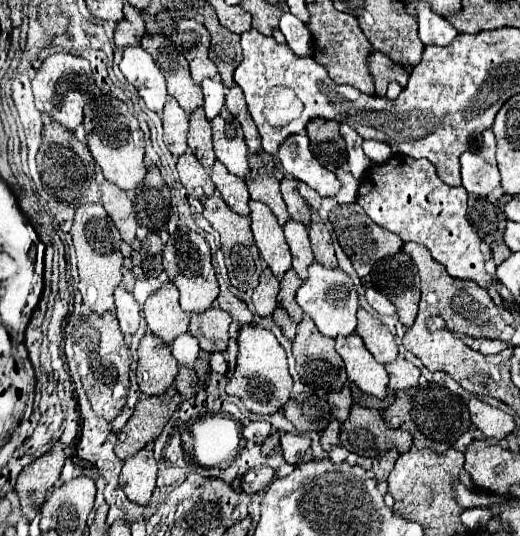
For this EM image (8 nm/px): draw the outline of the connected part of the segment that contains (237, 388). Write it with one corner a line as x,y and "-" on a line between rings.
242,325
236,337
238,341
238,365
230,383
226,385
228,395
236,395
244,401
244,405
258,415
278,413
292,391
292,377
286,365
286,351
274,337
274,333
260,325

